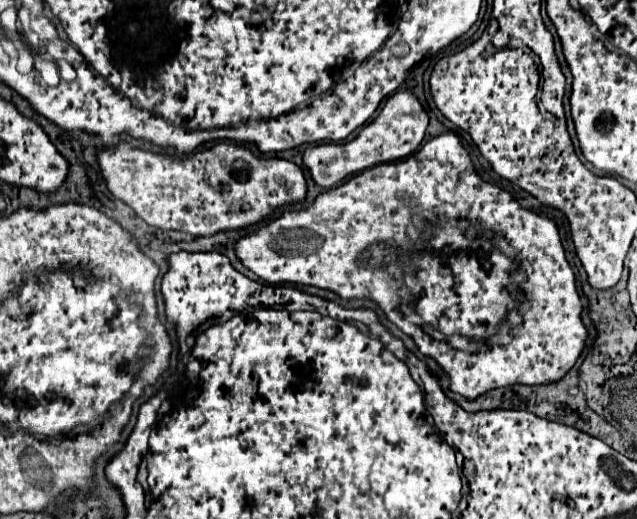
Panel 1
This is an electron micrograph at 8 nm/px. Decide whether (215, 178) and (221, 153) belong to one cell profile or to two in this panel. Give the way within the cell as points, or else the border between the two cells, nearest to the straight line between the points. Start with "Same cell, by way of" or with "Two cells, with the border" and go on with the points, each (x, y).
Same cell, by way of (210, 166)

